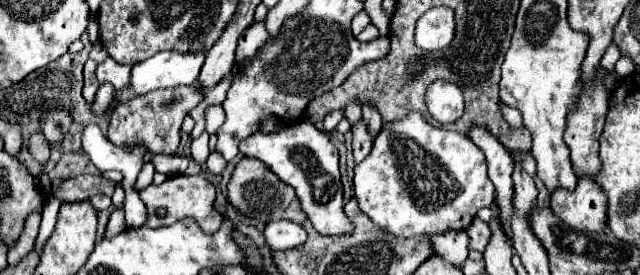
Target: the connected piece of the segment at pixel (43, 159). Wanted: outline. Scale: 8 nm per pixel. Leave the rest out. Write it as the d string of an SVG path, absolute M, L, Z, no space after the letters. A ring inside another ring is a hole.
M41 131L31 133L29 143L27 143L27 151L29 151L29 153L33 155L33 159L39 161L41 165L47 163L47 159L49 159L49 145L47 145L47 139L41 135Z

